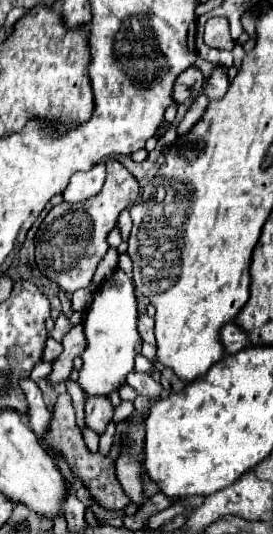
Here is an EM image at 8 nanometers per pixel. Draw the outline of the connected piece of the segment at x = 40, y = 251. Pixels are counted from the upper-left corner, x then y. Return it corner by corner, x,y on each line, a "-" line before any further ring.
107,161
107,181
103,189
79,203
59,203
55,205
37,229
35,237
35,261
39,271
57,283
63,291
75,293
81,287
89,287
99,261
105,257
109,245
107,235
117,225
117,217
125,207
139,201
137,179
117,161

